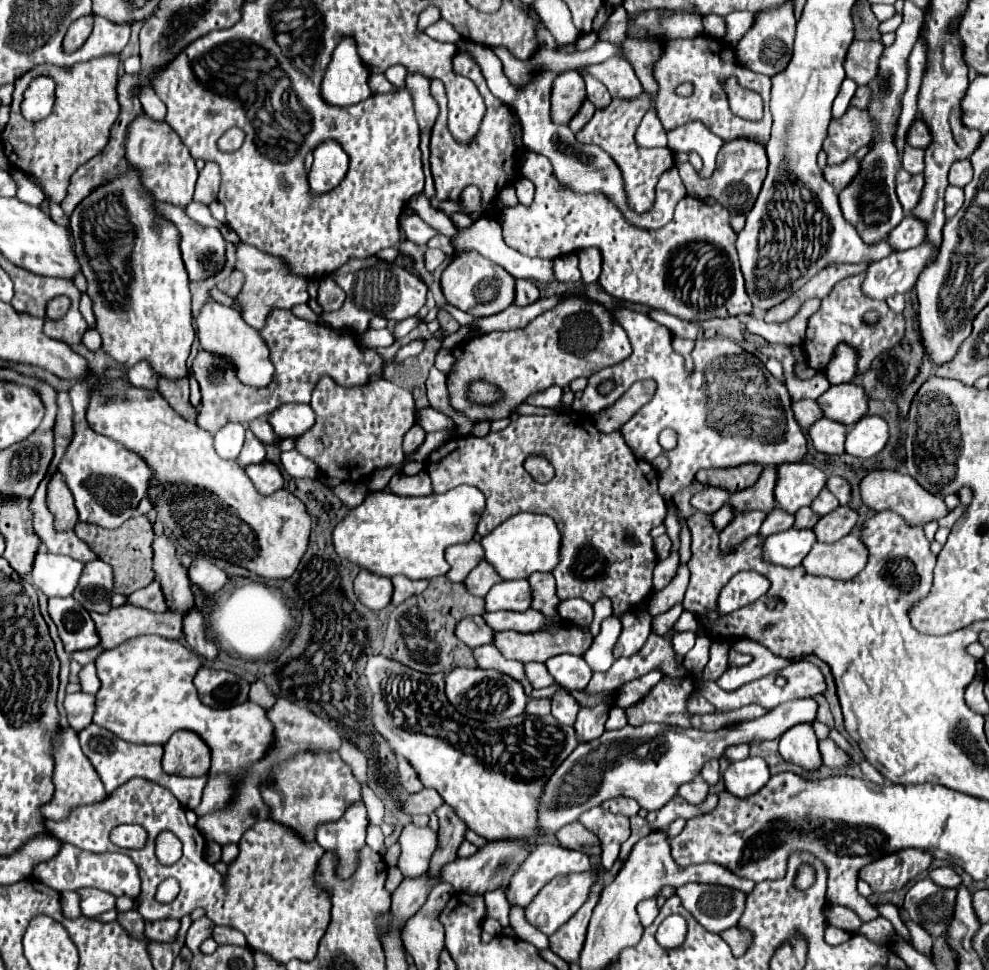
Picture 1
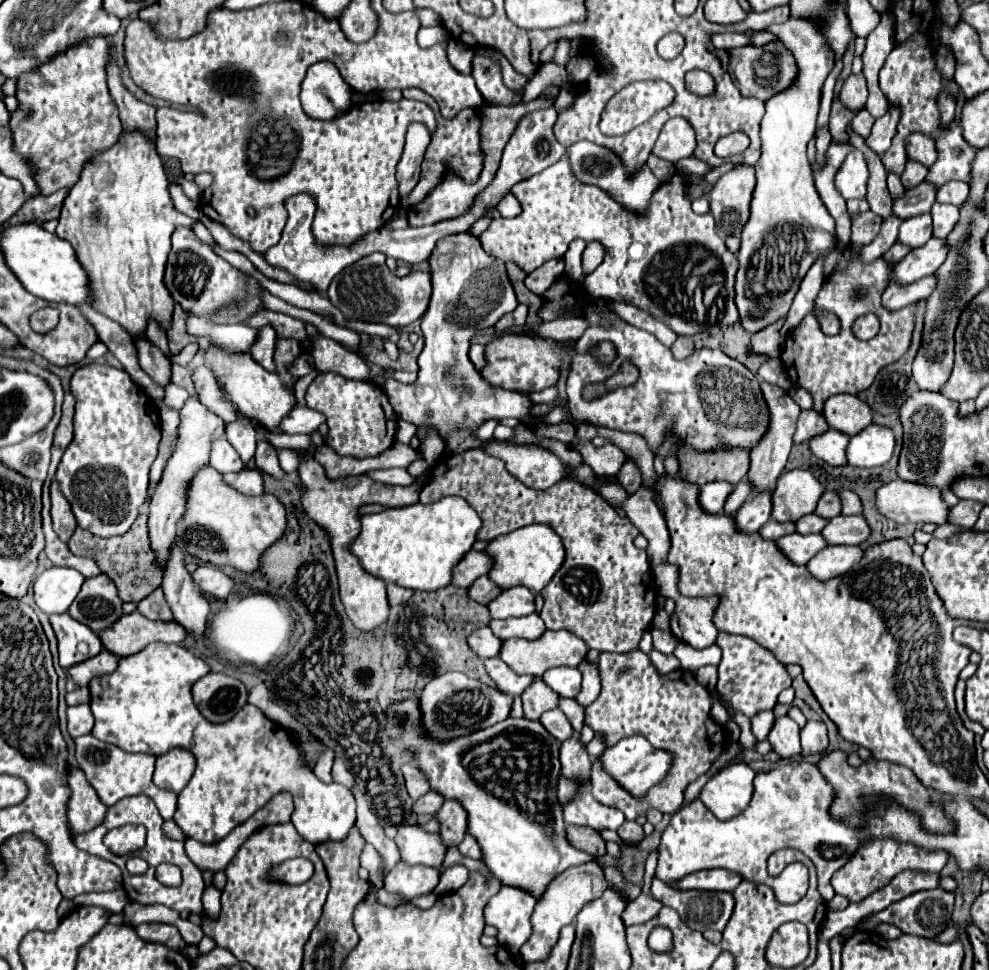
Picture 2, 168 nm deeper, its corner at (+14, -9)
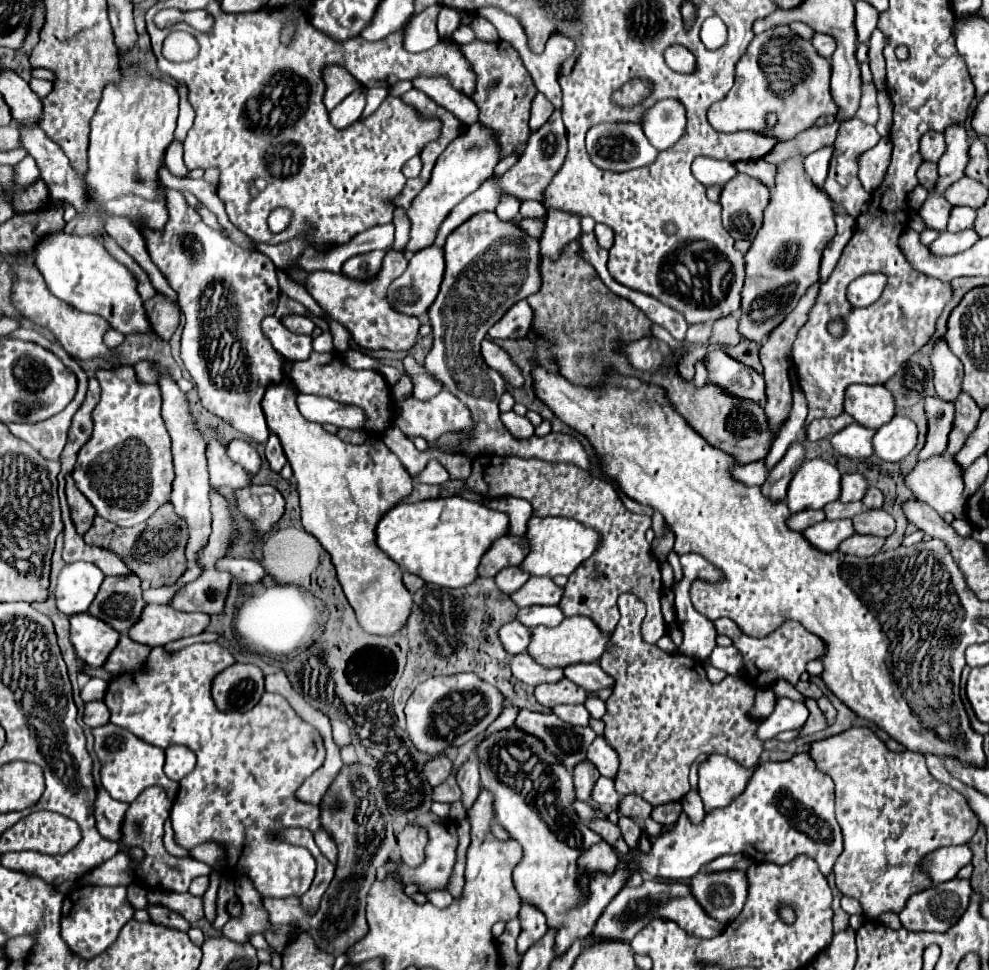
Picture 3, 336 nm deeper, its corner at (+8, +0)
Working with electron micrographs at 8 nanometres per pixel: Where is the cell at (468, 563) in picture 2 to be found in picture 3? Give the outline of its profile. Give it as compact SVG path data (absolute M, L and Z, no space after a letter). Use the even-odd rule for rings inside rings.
M504 535L498 541L494 541L490 549L484 553L480 567L478 567L478 575L494 577L500 569L518 565L522 557L526 557L526 539Z

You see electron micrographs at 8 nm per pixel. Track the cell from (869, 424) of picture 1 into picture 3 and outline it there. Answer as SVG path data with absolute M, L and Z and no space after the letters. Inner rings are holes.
M894 415L892 421L876 429L872 437L874 455L884 461L900 461L916 447L918 429L908 417Z

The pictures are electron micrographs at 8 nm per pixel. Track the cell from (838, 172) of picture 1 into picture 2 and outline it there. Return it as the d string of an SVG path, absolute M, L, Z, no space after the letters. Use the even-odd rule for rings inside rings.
M854 148L842 168L836 174L836 188L840 190L840 194L848 200L848 198L864 198L866 196L866 186L868 186L868 162L864 158L864 154Z

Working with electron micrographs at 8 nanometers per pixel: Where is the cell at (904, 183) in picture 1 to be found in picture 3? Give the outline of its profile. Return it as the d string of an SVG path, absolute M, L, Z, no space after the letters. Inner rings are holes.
M954 123L954 125L946 127L944 137L946 137L948 149L942 155L942 159L938 161L938 181L934 185L934 193L944 193L944 189L948 189L948 185L958 181L960 177L964 177L964 167L968 161L970 139L968 139L964 127L960 123Z

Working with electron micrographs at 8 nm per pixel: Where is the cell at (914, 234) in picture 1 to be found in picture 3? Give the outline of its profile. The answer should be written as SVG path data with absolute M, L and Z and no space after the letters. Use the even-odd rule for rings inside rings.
M930 193L928 199L924 201L924 205L920 207L918 215L922 217L922 221L924 221L924 225L926 225L928 229L944 231L944 229L946 229L946 223L948 223L950 209L952 209L952 205L944 199L944 195Z

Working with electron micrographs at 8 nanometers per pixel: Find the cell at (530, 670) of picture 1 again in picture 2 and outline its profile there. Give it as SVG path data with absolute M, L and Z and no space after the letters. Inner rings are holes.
M540 678L534 680L530 688L524 690L522 694L522 704L524 704L524 716L528 720L538 720L546 710L552 710L558 706L558 694L548 688Z

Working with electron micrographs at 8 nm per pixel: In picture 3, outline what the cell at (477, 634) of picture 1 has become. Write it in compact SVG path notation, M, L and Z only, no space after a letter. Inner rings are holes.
M510 621L498 629L498 639L500 639L502 647L506 649L506 653L516 655L526 649L526 645L530 641L530 629L518 621Z

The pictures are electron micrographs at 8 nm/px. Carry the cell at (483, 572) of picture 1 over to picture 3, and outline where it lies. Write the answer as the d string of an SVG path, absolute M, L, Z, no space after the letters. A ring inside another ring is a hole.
M506 567L494 577L494 583L498 585L498 589L502 589L502 593L510 595L510 593L518 591L528 581L528 577L530 575L522 573L518 567Z

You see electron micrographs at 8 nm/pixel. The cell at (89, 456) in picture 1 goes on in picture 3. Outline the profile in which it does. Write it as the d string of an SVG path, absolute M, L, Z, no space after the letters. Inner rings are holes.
M132 365L98 369L96 379L102 393L92 411L94 431L78 453L72 479L94 505L96 515L116 525L134 527L146 521L160 505L168 503L174 481L170 435L160 413L160 387L140 383Z

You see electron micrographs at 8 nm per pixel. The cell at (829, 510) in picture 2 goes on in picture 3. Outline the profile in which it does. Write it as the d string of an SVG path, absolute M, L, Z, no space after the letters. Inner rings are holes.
M848 473L842 475L842 493L840 493L840 501L842 503L850 503L850 501L860 501L858 497L864 497L868 485L866 479L862 475L856 473Z

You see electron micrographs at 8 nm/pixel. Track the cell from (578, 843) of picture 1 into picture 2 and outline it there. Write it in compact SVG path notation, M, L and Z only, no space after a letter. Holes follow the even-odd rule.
M568 826L566 832L568 832L568 840L576 848L580 848L588 854L594 854L598 858L602 858L606 854L606 842L600 834L596 834L596 830L588 830L588 826L584 826L584 828L582 826Z

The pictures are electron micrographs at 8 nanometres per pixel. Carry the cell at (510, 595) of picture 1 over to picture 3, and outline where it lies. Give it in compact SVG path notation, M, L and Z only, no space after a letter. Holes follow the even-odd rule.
M530 577L516 593L510 595L510 599L518 607L530 607L530 605L558 605L562 597L562 589L552 583L552 579L544 577Z

